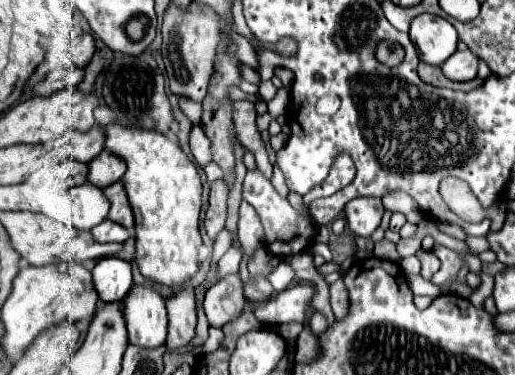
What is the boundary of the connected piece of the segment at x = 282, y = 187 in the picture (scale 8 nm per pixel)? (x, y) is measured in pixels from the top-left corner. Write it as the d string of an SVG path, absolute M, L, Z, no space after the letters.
M274 165L274 177L272 177L272 185L274 185L274 189L280 193L280 197L288 199L288 187L286 187L286 183L284 183L282 171L280 171L276 165Z

